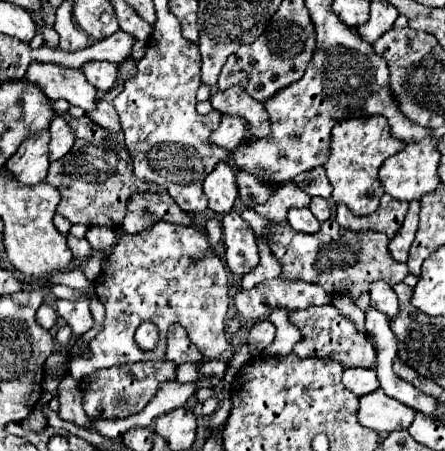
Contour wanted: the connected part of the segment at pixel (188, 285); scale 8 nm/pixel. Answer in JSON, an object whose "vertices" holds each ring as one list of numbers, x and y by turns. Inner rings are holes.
{"vertices":[[156,221,142,233,124,233,108,259,110,265,102,267,94,281,94,293,106,307,106,317,100,333,88,343,90,357,70,359,68,373,74,381,112,365,164,359,166,331,172,323,180,323,188,331,190,341,204,355,204,361,222,357,228,347,224,331,230,305,228,271,220,257,210,249,206,233,200,227],[142,321,150,321,158,327,160,339,152,351,142,351,134,343,134,331]]}

